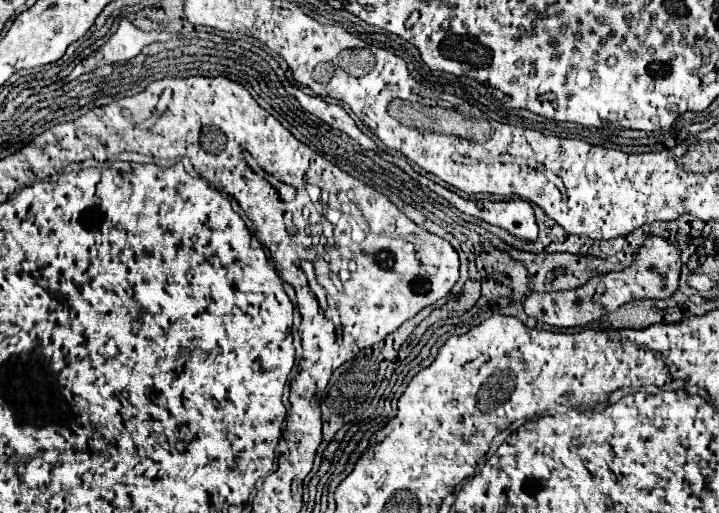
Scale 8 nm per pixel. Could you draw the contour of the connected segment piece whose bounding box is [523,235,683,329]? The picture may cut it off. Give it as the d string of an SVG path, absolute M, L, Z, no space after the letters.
M647 235L645 243L639 247L633 263L627 269L591 277L583 287L559 291L559 293L531 293L527 295L523 309L529 317L537 321L545 321L553 327L583 327L591 321L601 319L603 315L619 309L621 305L629 303L631 299L667 299L679 287L679 273L681 273L681 257L679 247L669 243L661 235Z

